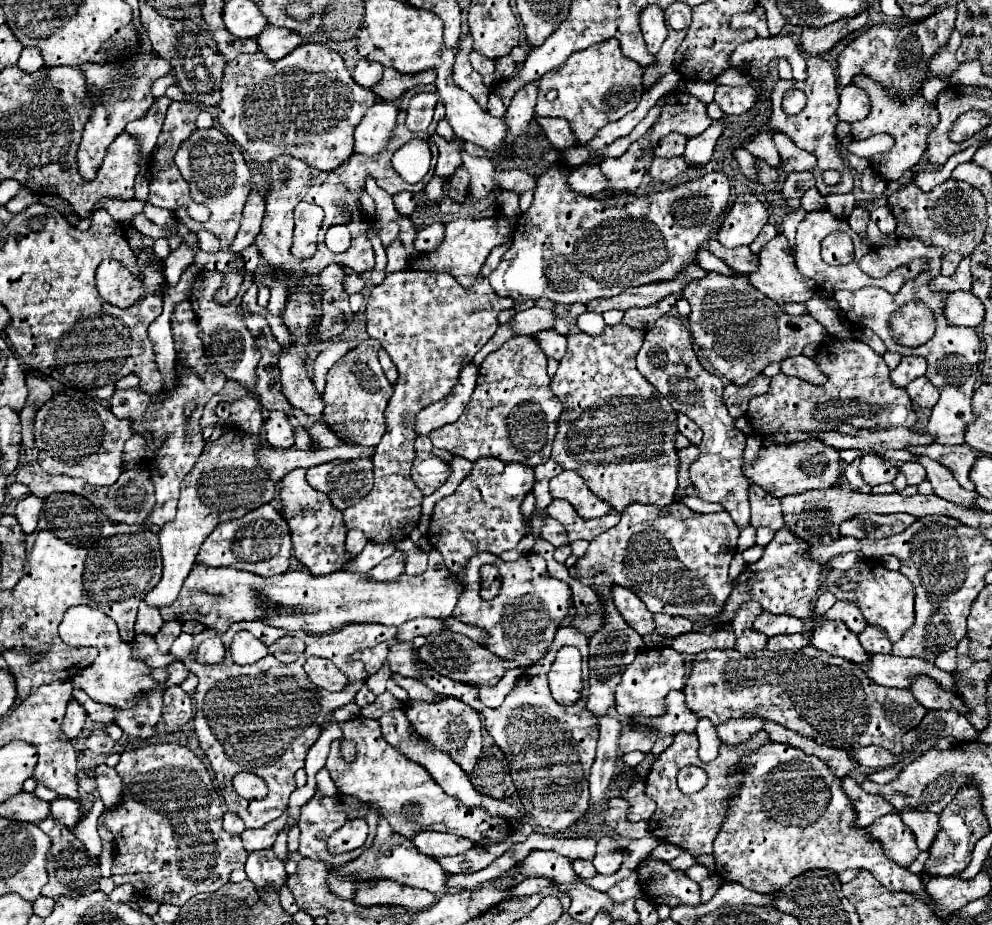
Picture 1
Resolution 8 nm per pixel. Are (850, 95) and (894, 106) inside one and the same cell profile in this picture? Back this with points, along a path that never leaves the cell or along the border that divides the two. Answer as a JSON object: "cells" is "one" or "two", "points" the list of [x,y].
{"cells":"two","points":[[851,124],[865,119],[872,110],[869,93],[866,93],[865,89],[857,87],[853,83]]}

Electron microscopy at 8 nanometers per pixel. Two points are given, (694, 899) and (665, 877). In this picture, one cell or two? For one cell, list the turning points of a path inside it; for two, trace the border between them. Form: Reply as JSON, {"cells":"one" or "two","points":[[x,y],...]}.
{"cells":"one","points":[[688,897]]}

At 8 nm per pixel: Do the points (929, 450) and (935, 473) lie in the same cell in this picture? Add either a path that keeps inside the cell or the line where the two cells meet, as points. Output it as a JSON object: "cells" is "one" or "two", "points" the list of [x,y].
{"cells":"two","points":[[916,456],[923,455],[937,461],[952,473],[960,487],[968,491],[975,491]]}

